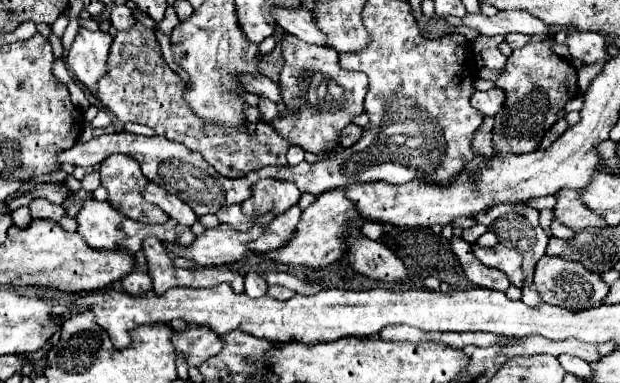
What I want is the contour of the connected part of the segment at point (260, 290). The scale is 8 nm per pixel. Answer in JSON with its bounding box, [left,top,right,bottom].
[244,272,268,298]

